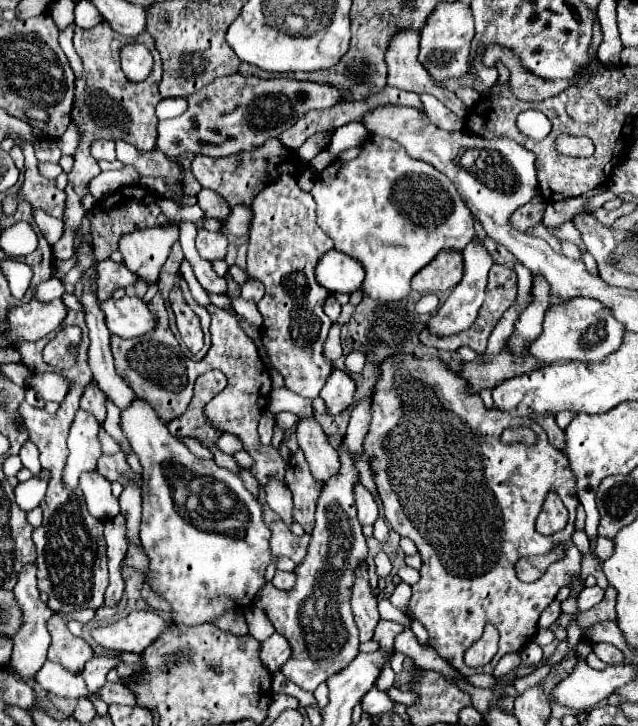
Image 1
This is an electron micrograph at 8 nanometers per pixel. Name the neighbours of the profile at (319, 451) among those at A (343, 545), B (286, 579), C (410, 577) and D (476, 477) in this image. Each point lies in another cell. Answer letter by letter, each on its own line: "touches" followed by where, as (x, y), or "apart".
A: touches (338, 469)
B: apart
C: apart
D: apart

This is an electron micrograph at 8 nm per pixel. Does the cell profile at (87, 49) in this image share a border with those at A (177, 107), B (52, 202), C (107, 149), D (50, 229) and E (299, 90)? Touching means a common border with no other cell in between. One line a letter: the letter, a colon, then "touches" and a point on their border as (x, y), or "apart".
A: touches (155, 110)
B: touches (65, 205)
C: touches (96, 140)
D: touches (61, 233)
E: touches (156, 134)

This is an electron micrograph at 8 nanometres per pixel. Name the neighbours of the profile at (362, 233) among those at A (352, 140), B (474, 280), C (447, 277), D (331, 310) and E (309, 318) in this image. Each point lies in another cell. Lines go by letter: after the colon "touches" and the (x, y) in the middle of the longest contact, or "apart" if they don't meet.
A: touches (325, 167)
B: touches (467, 243)
C: touches (428, 263)
D: apart
E: touches (318, 223)

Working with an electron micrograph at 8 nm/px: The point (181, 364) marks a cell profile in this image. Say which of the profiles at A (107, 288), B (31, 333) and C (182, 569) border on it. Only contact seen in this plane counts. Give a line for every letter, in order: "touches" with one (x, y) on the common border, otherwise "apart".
A: apart
B: apart
C: touches (153, 408)

